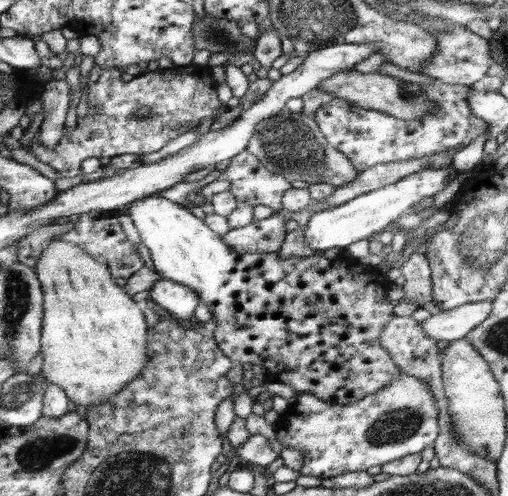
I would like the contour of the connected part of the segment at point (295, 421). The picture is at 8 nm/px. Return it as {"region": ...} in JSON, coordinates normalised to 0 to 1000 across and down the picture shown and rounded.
{"region":[[[791,746],[740,794],[726,794],[687,815],[640,810],[608,790],[583,792],[585,806],[547,839],[543,883],[561,899],[589,907],[596,917],[596,960],[640,966],[683,952],[738,950],[758,933],[827,915],[837,903],[854,899],[864,877],[864,823],[841,774],[817,758],[801,758]]]}

